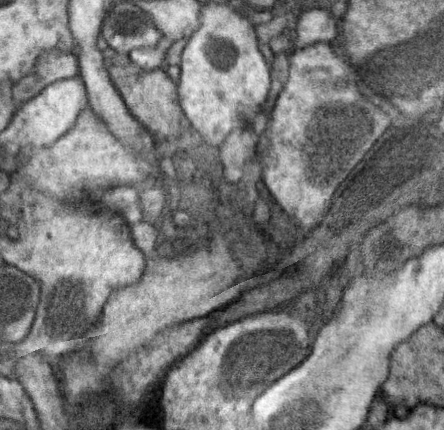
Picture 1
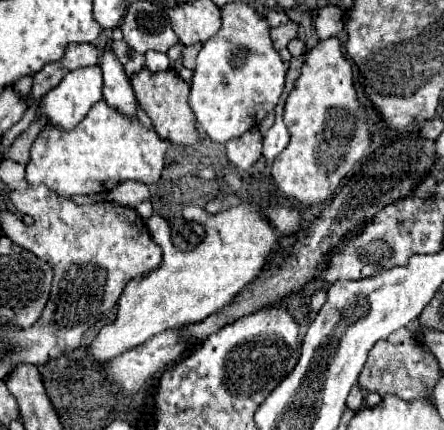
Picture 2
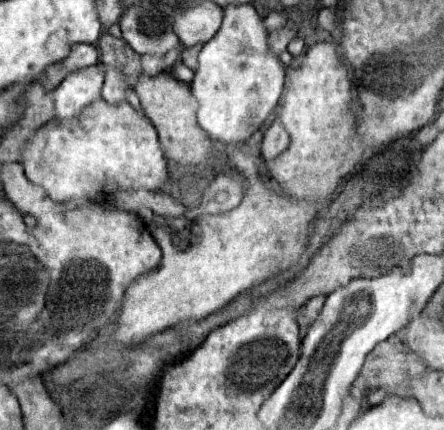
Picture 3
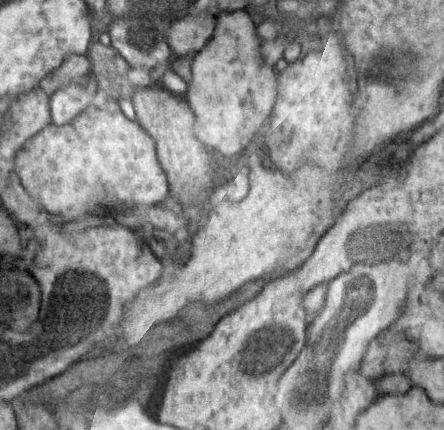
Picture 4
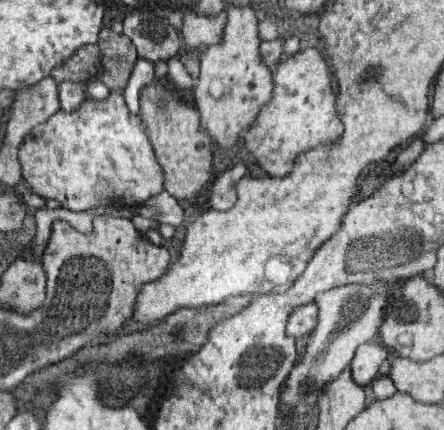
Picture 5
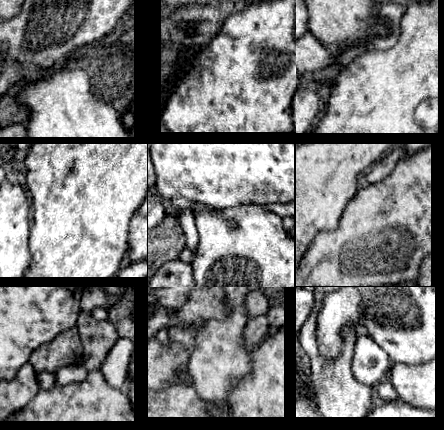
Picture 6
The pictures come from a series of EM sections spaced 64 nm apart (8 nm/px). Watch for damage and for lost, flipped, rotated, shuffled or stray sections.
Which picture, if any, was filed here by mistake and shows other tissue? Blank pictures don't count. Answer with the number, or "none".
none

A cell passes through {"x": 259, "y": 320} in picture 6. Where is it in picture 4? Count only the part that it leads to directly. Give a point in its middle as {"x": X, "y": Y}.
{"x": 272, "y": 50}

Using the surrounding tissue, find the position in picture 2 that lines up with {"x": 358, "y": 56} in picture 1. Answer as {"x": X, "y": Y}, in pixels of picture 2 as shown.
{"x": 362, "y": 53}

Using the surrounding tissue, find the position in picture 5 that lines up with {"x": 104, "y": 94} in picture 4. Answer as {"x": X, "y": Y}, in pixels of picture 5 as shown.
{"x": 112, "y": 84}

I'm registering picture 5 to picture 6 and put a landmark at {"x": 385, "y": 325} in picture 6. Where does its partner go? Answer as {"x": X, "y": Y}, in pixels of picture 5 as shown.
{"x": 388, "y": 326}

